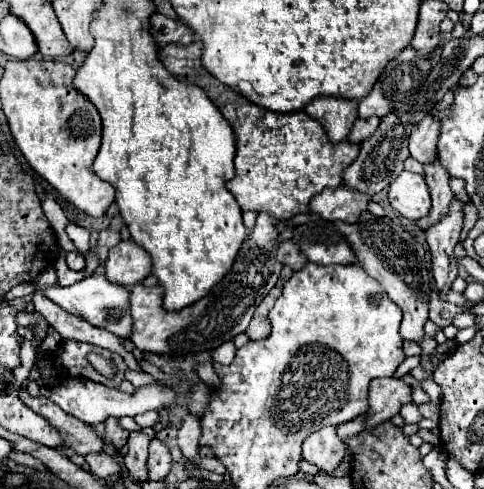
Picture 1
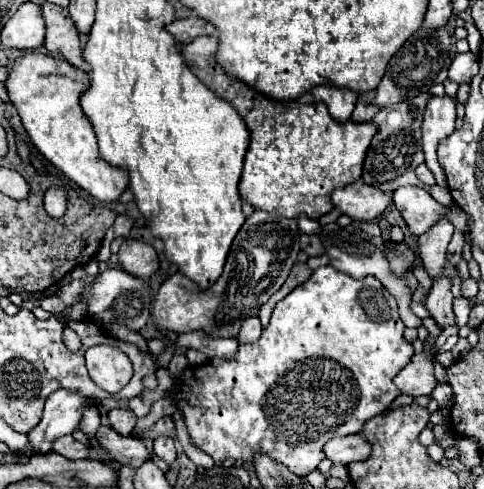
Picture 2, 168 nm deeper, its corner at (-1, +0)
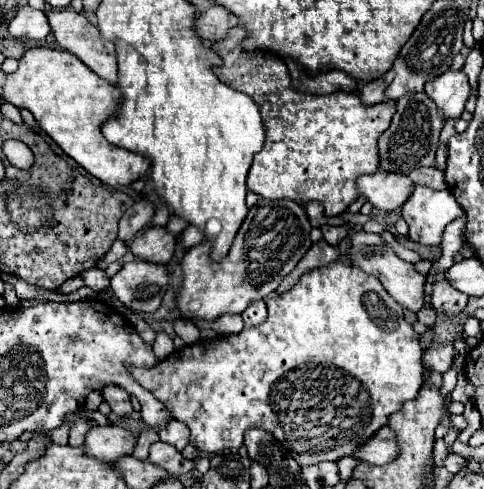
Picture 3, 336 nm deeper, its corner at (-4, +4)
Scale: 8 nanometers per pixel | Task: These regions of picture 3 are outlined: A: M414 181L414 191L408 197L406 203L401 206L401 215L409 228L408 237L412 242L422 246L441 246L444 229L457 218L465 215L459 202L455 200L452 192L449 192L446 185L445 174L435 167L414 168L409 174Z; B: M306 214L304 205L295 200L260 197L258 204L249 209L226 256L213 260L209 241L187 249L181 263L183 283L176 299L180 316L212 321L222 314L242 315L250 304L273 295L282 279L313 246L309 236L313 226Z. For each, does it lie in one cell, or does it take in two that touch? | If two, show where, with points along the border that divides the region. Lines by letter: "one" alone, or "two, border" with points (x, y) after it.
A: two, border (415, 185), (420, 184), (439, 190), (446, 189)
B: one

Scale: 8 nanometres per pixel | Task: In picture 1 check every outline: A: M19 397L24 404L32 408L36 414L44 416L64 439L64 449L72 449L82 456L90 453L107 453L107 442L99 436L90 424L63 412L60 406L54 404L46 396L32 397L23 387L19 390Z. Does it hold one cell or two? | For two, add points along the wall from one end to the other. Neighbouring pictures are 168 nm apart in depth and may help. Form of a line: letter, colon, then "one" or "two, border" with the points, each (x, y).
A: one

